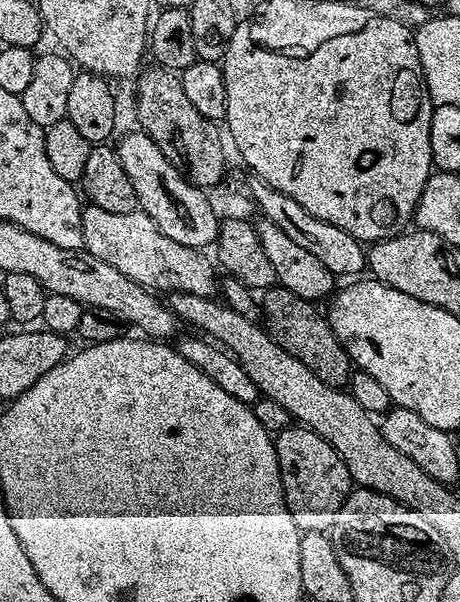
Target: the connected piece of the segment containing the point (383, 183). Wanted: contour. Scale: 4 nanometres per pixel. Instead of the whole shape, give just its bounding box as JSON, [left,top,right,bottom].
[220,22,435,245]

